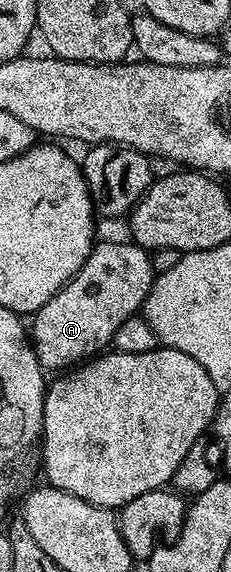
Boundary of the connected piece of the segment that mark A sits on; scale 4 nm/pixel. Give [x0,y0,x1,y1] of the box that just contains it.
[30,239,153,371]

